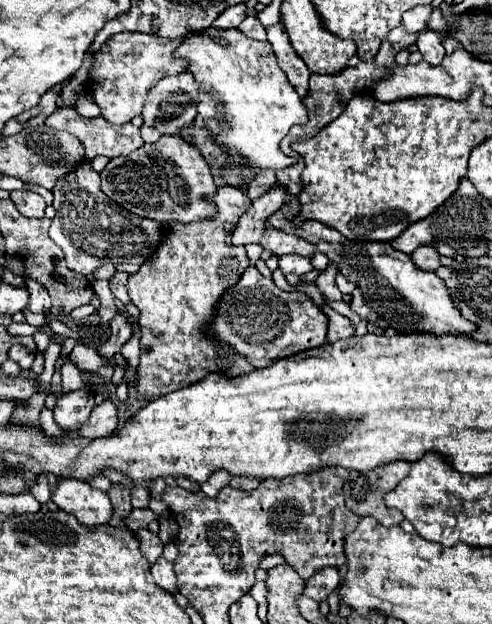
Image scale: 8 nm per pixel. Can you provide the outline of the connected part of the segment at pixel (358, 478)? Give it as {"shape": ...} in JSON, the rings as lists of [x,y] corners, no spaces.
{"shape":[[[407,462],[385,464],[369,472],[351,470],[343,486],[347,508],[357,516],[373,516],[383,526],[399,524],[403,514],[397,510],[389,510],[383,502],[383,496],[391,492],[407,474],[409,474]]]}

